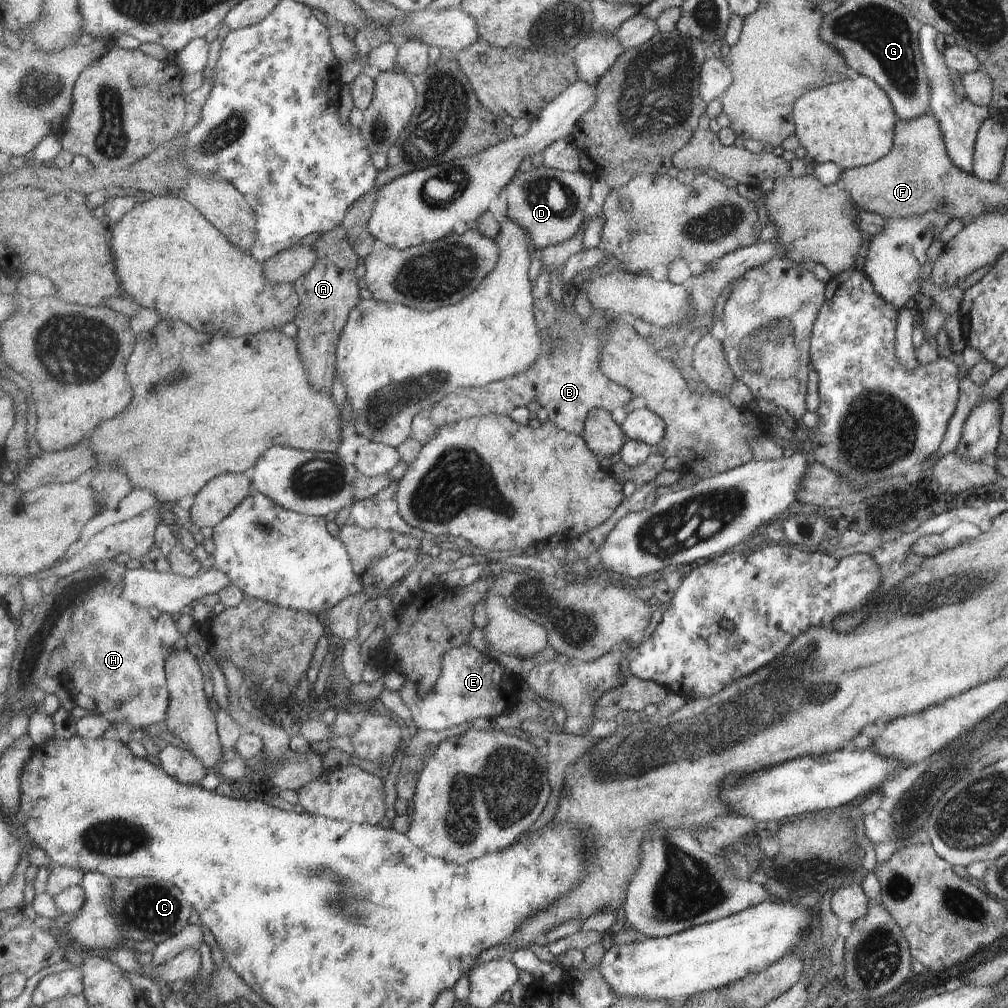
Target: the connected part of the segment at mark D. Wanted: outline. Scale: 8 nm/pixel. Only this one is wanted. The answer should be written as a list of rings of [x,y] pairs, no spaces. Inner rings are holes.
[[[540,166],[520,173],[507,186],[507,214],[528,230],[534,248],[553,247],[580,234],[587,226],[585,208],[592,200],[594,179],[583,171],[569,173]]]

